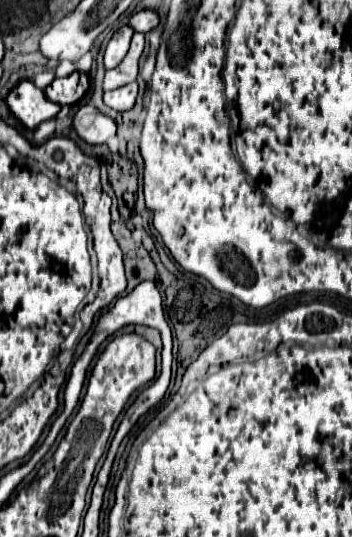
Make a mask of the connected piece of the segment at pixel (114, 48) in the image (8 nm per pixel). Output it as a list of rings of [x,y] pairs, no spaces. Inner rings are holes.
[[[121,27],[119,31],[115,31],[115,35],[111,37],[111,41],[105,47],[105,55],[103,55],[103,63],[105,69],[113,69],[117,63],[123,61],[125,53],[129,51],[129,43],[131,43],[131,35],[133,29],[131,27]]]

